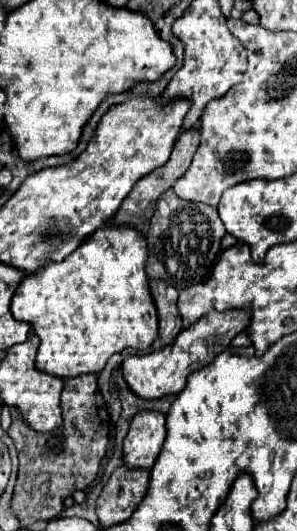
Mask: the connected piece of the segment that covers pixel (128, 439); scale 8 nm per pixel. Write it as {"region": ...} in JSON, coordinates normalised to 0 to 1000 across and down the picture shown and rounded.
{"region":[[[468,776],[448,791],[441,791],[441,806],[434,817],[421,821],[414,832],[414,874],[428,881],[508,881],[515,870],[529,866],[529,855],[542,851],[542,840],[556,832],[556,783],[542,776]]]}

